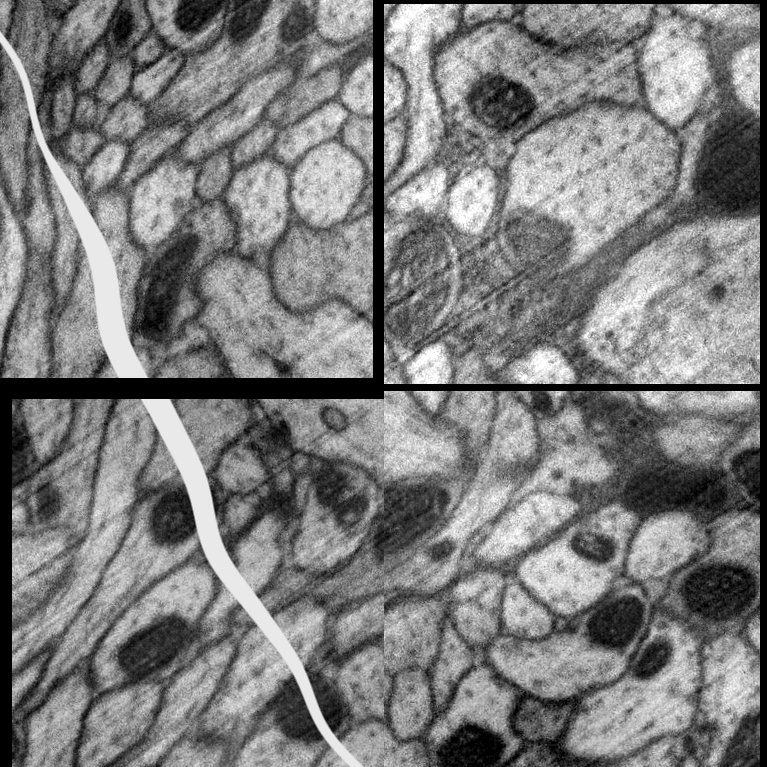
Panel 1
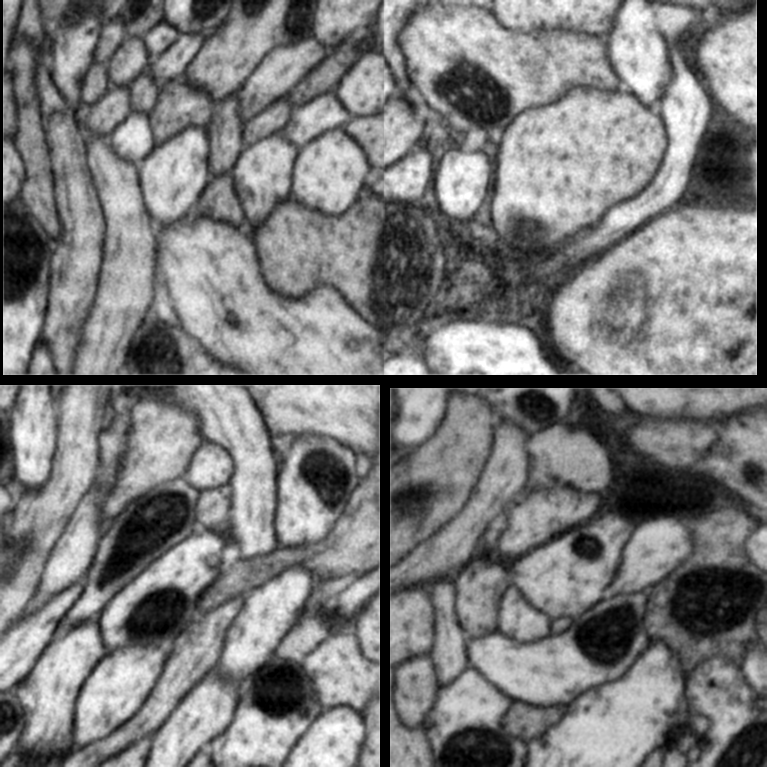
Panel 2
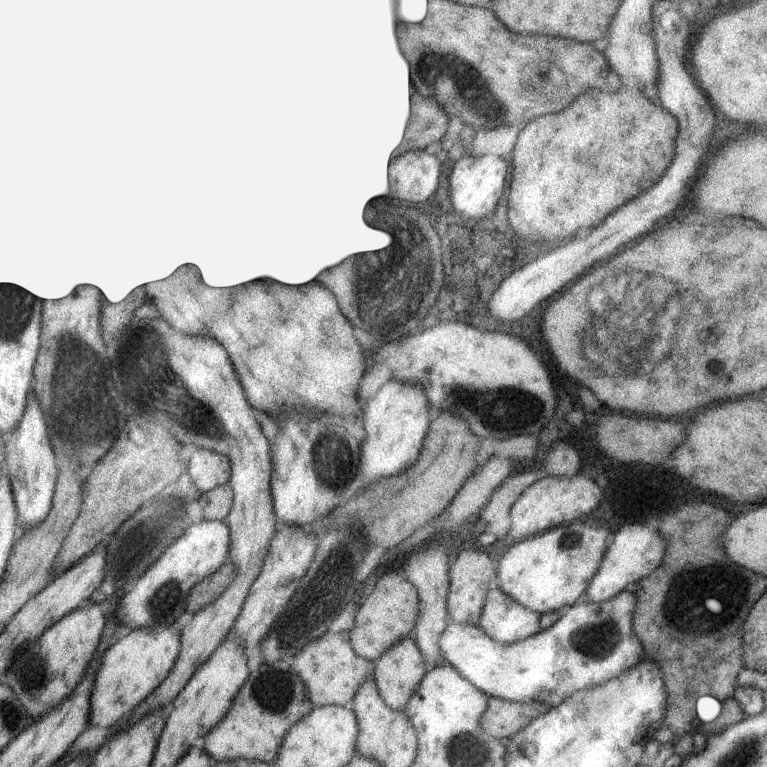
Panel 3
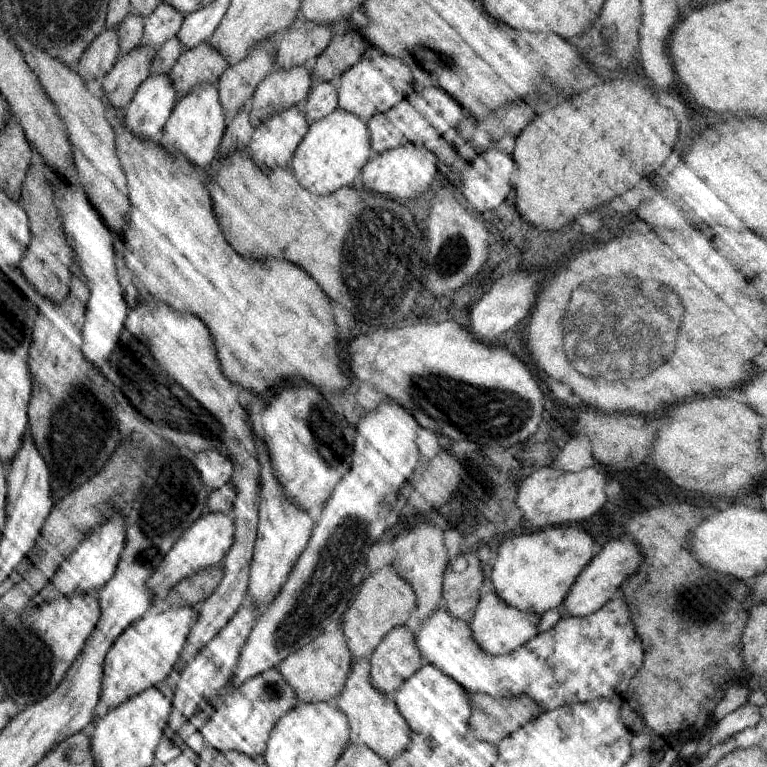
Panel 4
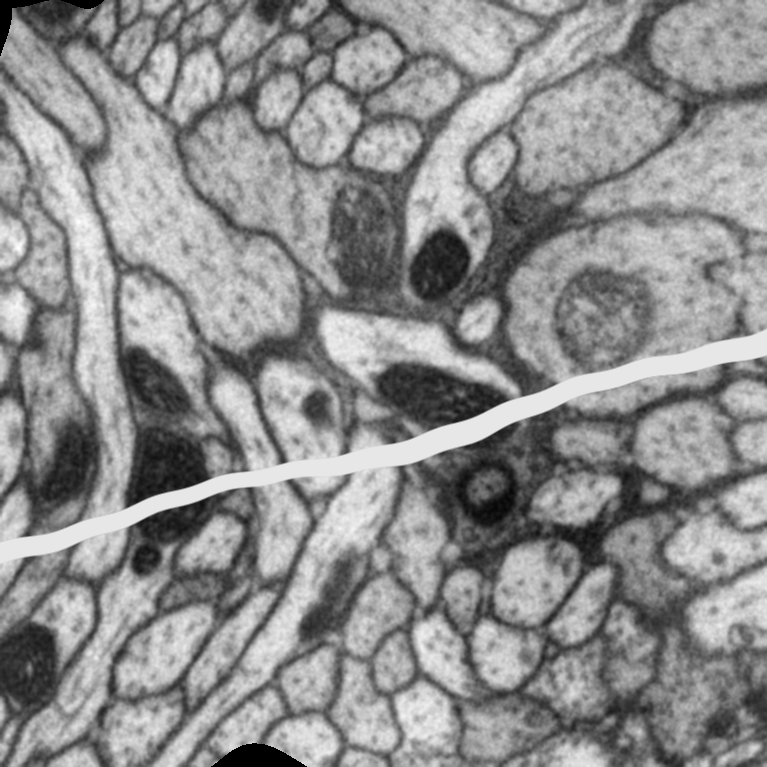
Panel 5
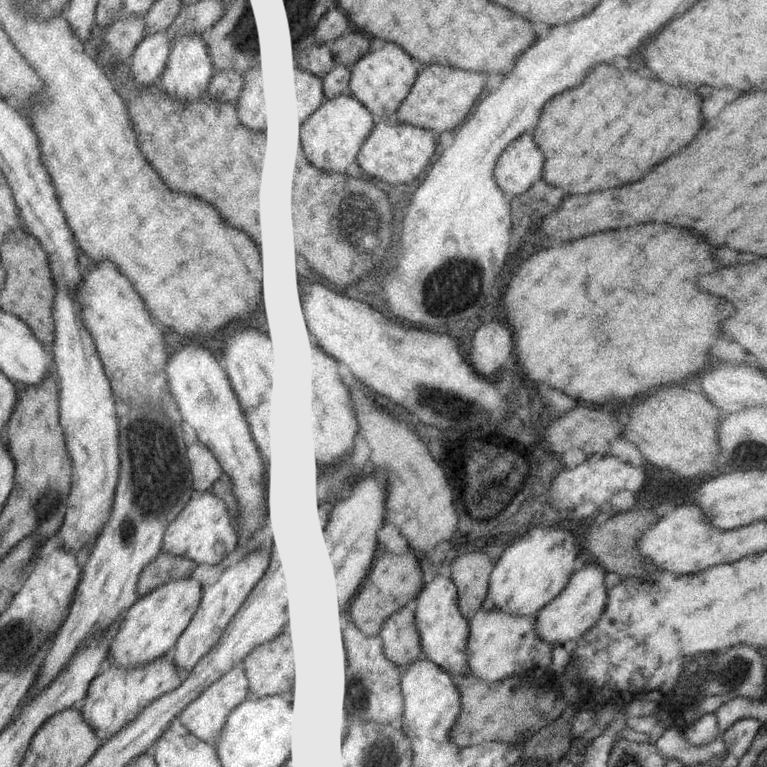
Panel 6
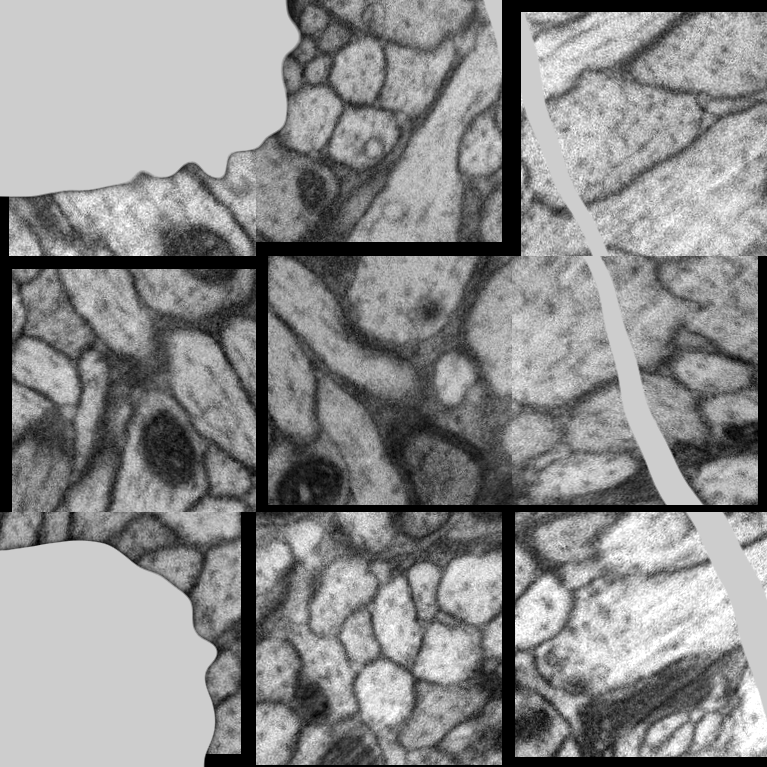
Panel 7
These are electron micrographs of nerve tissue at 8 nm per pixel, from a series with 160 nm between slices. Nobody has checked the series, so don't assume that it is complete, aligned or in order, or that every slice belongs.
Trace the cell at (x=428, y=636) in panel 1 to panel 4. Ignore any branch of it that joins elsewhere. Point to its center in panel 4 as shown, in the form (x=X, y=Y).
(x=384, y=601)

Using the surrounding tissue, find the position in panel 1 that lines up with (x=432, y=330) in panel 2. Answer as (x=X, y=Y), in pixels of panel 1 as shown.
(x=441, y=339)

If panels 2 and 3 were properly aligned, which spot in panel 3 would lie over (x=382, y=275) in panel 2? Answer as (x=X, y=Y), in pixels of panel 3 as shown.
(x=379, y=284)

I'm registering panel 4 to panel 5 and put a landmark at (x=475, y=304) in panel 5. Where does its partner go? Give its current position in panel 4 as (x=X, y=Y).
(x=477, y=313)

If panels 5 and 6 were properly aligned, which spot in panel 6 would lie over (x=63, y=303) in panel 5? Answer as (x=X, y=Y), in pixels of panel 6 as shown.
(x=44, y=321)

